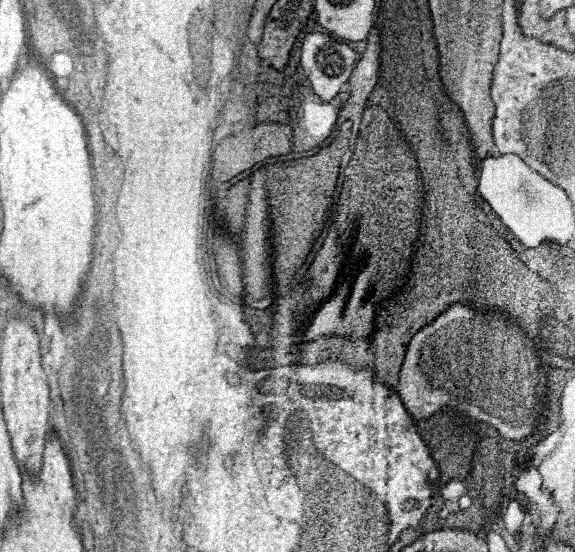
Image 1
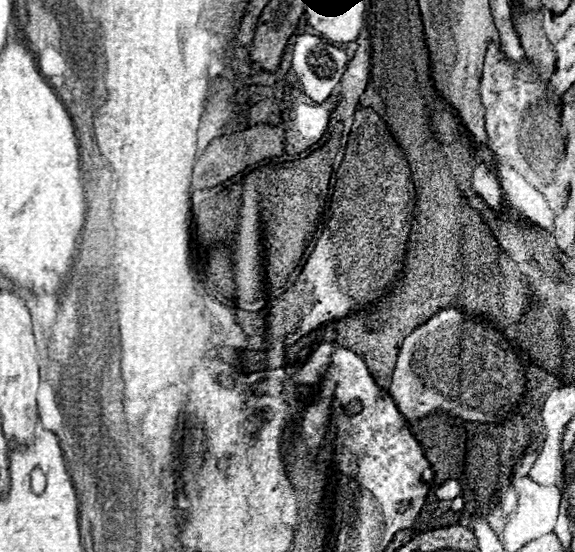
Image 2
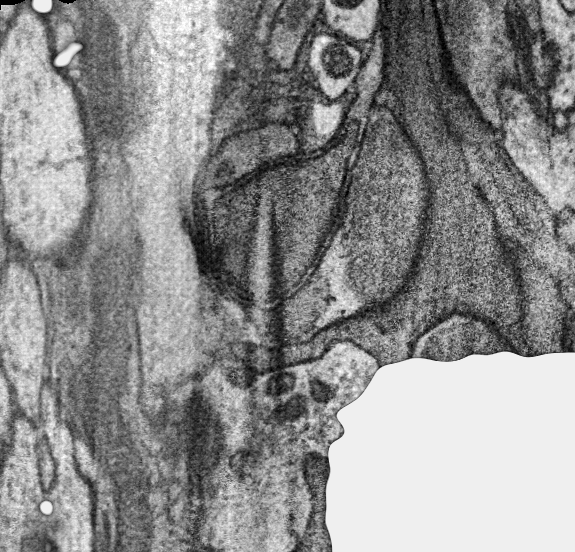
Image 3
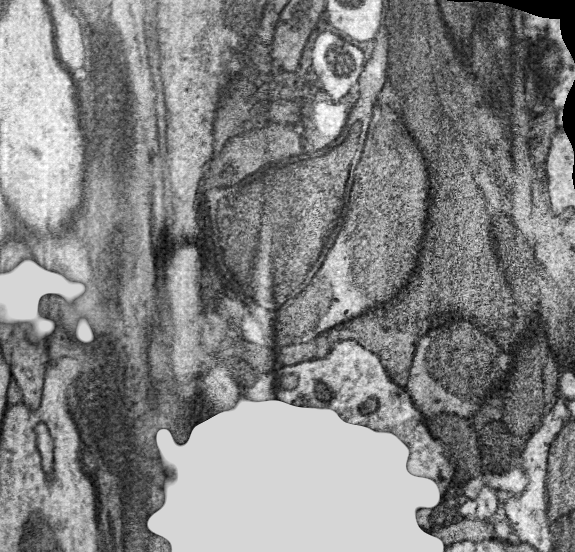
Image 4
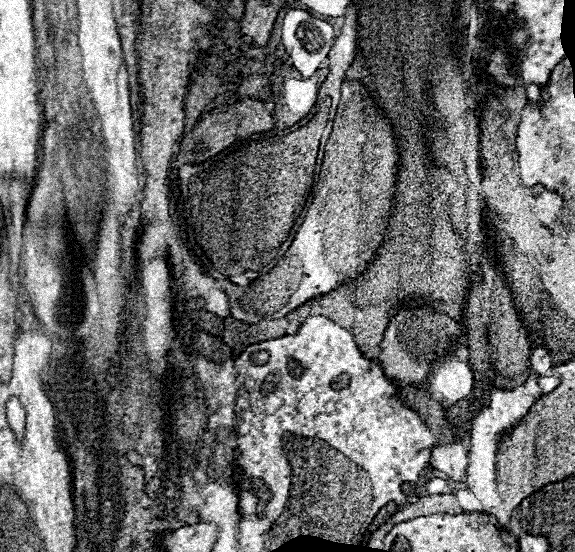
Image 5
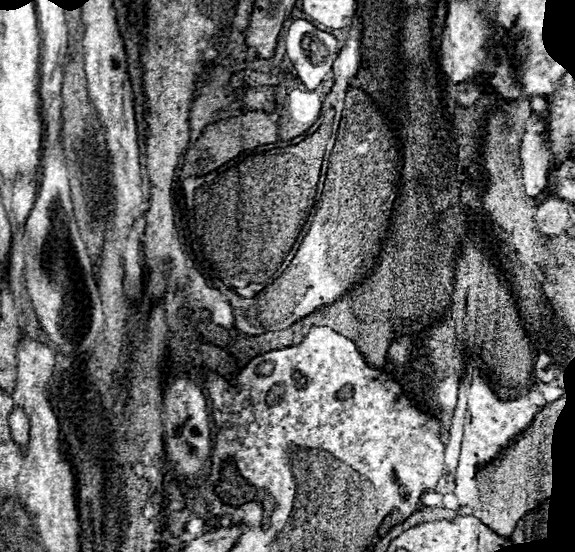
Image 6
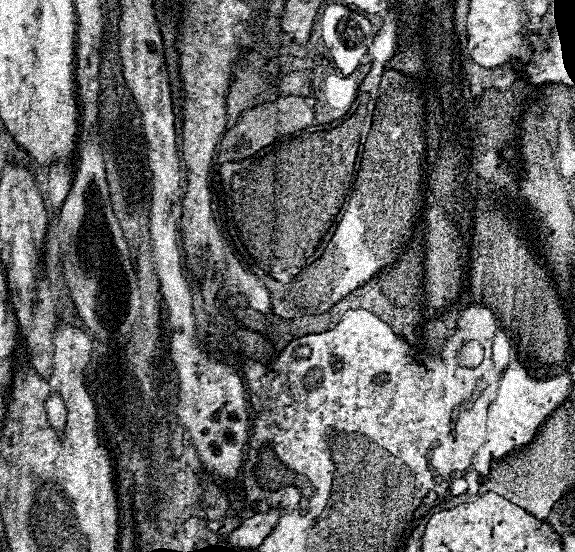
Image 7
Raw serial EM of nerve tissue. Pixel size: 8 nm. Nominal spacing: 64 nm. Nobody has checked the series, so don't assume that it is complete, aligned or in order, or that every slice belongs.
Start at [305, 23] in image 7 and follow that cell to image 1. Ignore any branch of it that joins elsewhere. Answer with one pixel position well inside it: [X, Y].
[289, 15]

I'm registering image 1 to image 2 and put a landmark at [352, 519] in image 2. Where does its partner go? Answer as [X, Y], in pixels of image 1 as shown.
[361, 518]

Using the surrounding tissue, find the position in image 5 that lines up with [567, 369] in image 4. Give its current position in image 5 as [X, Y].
[535, 344]

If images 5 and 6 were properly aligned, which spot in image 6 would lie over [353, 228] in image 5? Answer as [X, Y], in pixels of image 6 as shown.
[354, 240]

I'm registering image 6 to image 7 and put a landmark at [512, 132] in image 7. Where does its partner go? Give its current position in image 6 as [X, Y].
[479, 148]

